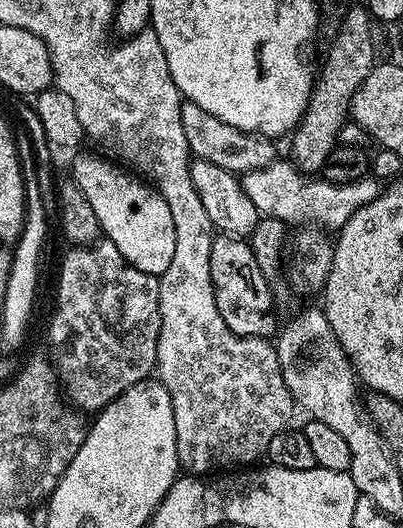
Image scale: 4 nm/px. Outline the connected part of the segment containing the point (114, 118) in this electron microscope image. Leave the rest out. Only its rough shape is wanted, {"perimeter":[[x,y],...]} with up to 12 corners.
{"perimeter":[[151,27],[123,110],[77,110],[173,216],[157,378],[191,476],[266,455],[297,410],[275,346],[221,320],[217,231]]}

